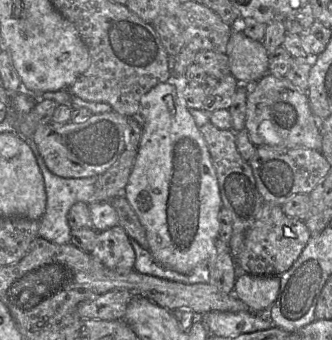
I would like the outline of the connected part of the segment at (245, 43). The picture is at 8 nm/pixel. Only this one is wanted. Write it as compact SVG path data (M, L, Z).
M232 30L225 54L230 73L240 85L252 86L268 73L269 55L262 42L248 38L241 30Z

